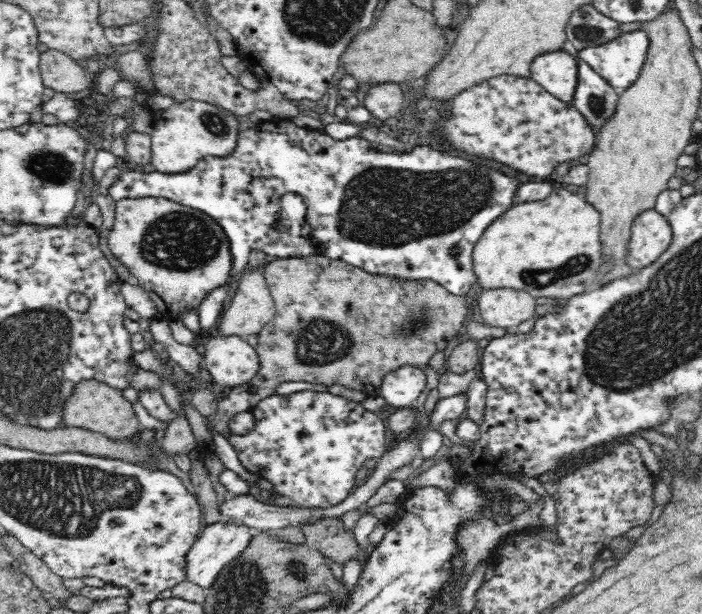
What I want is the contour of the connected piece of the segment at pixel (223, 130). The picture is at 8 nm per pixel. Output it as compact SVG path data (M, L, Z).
M186 99L181 103L175 102L163 113L156 115L155 125L150 134L150 164L158 172L176 174L194 168L206 156L228 156L236 148L241 132L240 123L244 119L206 101Z

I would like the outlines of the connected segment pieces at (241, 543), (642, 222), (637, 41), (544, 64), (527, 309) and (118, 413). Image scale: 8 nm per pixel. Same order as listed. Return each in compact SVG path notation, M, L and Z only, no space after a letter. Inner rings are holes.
M220 521L204 526L202 536L195 540L188 554L186 554L185 571L187 580L207 590L214 584L214 580L218 578L222 568L242 554L242 551L250 544L252 537L249 534L248 527L231 521Z
M655 208L638 213L631 223L626 264L639 270L654 264L666 252L673 232L667 218Z
M638 29L620 33L602 46L584 48L578 56L606 79L618 94L622 94L638 78L648 46L650 38L647 32Z
M566 51L538 55L530 63L531 78L548 93L572 104L578 82L577 59Z
M510 288L483 289L477 301L477 318L496 328L516 328L536 318L535 298L524 291Z
M94 380L81 381L75 387L64 408L63 424L70 428L86 428L92 432L99 432L118 441L136 435L142 426L132 408L132 403L122 395L122 391Z

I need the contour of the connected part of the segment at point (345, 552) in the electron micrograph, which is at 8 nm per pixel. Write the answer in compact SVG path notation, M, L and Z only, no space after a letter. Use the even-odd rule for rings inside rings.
M326 518L314 523L300 527L310 548L318 550L327 560L338 562L342 568L348 559L366 560L356 544L353 531L344 529L340 518Z

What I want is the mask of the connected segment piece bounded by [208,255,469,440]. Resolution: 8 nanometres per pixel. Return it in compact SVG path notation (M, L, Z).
M311 255L305 258L295 257L290 259L277 259L275 262L268 263L261 268L261 270L263 276L266 278L269 292L275 300L276 315L258 334L259 341L255 346L259 358L258 372L253 376L254 378L252 378L250 382L246 382L246 384L242 384L242 386L236 386L236 388L231 388L230 392L228 392L228 397L219 401L217 404L217 411L208 419L208 421L214 425L214 429L216 429L222 437L228 440L229 436L232 434L229 429L229 420L235 414L250 411L253 406L257 405L264 397L273 396L278 385L284 382L304 381L318 385L326 385L326 387L337 384L364 392L368 397L381 396L381 384L389 372L402 366L406 366L406 364L426 370L429 367L430 358L434 356L435 352L440 350L443 351L444 348L446 348L448 342L458 334L460 328L462 328L462 324L464 324L464 321L468 316L469 304L467 297L452 294L451 292L448 292L446 288L440 286L440 284L434 283L432 280L400 282L394 277L370 274L362 270L362 268L348 265L343 261L330 260L326 256Z

